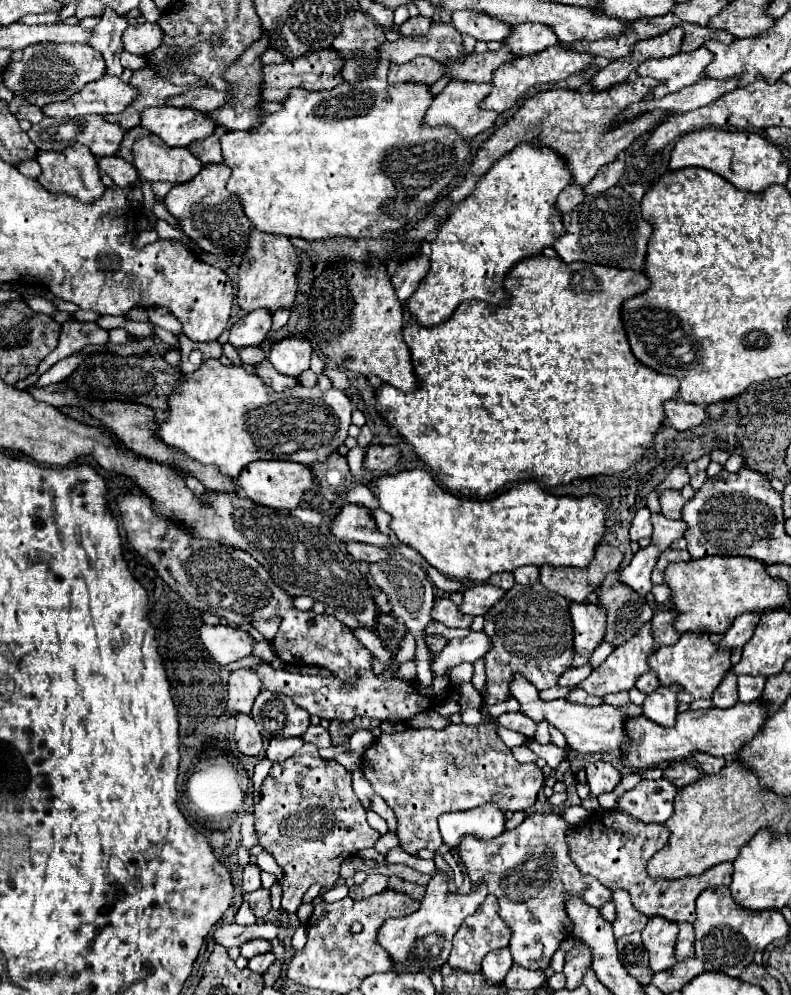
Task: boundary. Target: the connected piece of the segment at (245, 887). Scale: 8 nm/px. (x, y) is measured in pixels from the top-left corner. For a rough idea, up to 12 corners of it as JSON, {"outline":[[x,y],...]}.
{"outline":[[244,868],[242,892],[260,888],[260,868]]}

